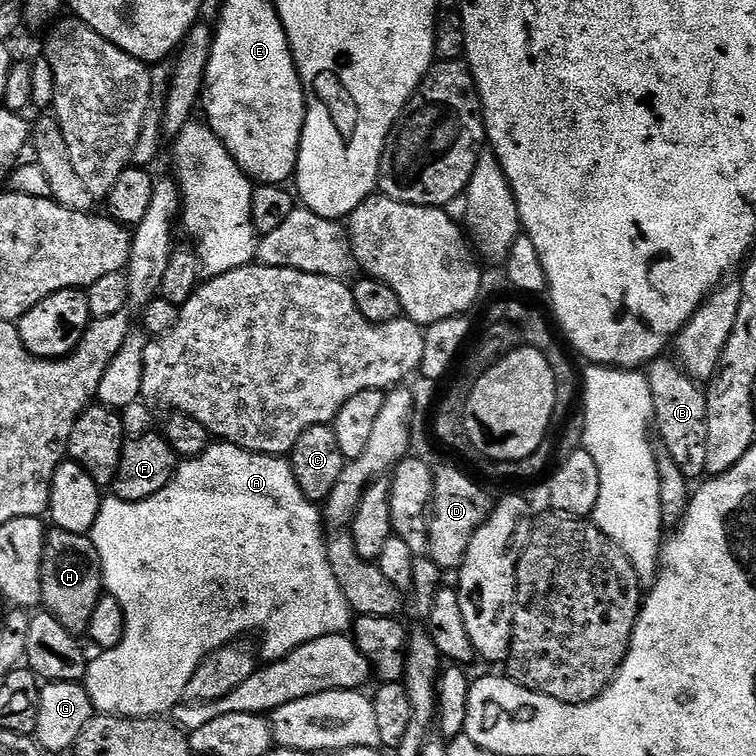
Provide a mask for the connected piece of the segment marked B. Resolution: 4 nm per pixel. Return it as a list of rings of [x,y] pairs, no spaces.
[[[657,358],[647,365],[646,375],[652,395],[655,431],[660,431],[662,447],[674,458],[678,470],[689,482],[696,482],[706,473],[706,402],[705,389],[693,380],[675,359]]]

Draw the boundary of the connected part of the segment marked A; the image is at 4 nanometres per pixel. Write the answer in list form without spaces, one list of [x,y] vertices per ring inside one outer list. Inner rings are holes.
[[[223,442],[209,443],[207,450],[200,456],[185,459],[176,469],[176,475],[158,494],[146,498],[142,502],[126,502],[115,498],[105,499],[100,506],[100,513],[91,530],[91,538],[100,555],[100,565],[104,571],[104,587],[107,595],[120,603],[124,615],[124,636],[120,644],[108,651],[101,651],[97,660],[93,659],[84,675],[83,685],[88,689],[93,709],[106,716],[132,717],[163,717],[171,713],[177,704],[184,700],[186,685],[194,678],[194,670],[212,652],[217,652],[226,644],[239,641],[247,632],[257,628],[262,635],[268,636],[265,642],[264,660],[279,660],[282,652],[280,640],[303,642],[344,634],[353,627],[354,613],[348,607],[342,594],[342,586],[338,586],[338,578],[334,578],[334,570],[330,570],[325,525],[322,523],[322,512],[313,501],[302,494],[298,482],[294,478],[294,470],[287,459],[278,456],[263,456],[261,452],[248,452],[233,444]]]

